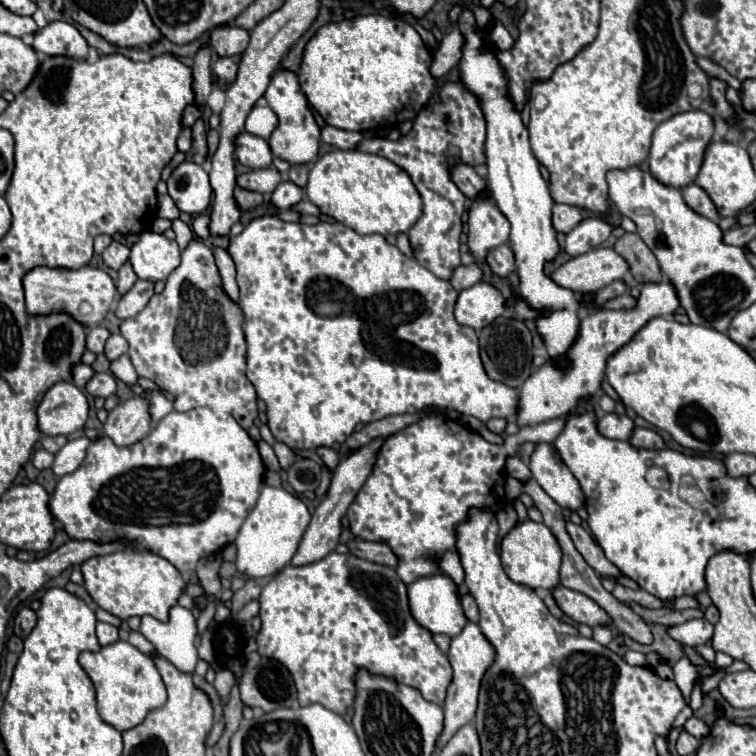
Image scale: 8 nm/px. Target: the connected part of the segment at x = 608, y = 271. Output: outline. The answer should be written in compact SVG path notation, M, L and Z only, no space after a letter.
M598 247L568 259L550 279L574 293L592 293L628 273L628 263L610 247Z

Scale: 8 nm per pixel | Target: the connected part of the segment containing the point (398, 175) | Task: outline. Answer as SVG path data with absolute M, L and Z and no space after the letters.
M336 149L322 155L310 169L306 195L324 215L334 217L362 235L406 233L422 215L422 199L408 173L380 155L356 149Z

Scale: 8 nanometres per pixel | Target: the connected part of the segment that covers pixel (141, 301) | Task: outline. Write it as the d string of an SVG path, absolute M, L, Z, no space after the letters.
M138 279L134 283L134 287L130 291L126 291L120 301L118 301L118 307L116 307L116 317L118 319L128 319L128 317L134 317L136 313L140 313L150 297L154 295L154 283L152 281L144 281L144 279Z

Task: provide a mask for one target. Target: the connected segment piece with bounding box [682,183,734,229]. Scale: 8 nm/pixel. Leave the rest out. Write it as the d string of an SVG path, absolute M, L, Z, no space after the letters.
M696 183L686 185L686 187L682 189L682 195L684 195L684 201L686 201L686 205L688 205L690 209L694 209L696 213L700 213L700 215L708 217L710 221L718 223L722 229L730 229L730 227L734 225L734 219L722 219L722 217L718 215L718 211L716 211L712 199L708 197L708 193L706 193L702 187L698 187Z

